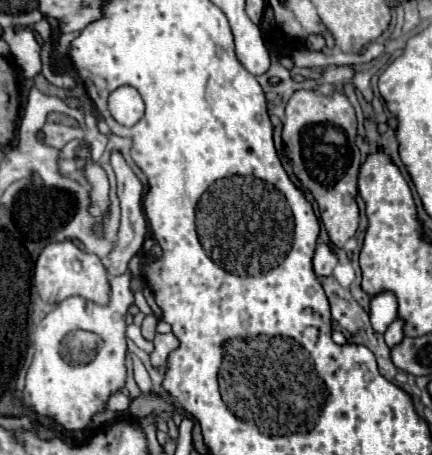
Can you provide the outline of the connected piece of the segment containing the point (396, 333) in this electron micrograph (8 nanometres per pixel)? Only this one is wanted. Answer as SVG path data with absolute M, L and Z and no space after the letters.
M394 320L388 330L384 332L384 338L386 338L386 344L388 346L394 346L394 344L400 344L400 340L404 338L404 320Z

